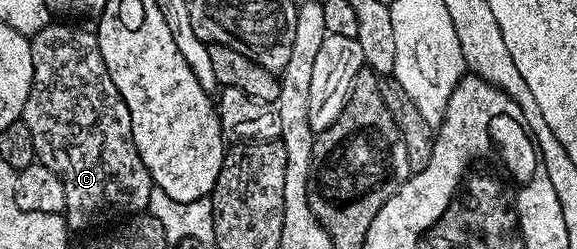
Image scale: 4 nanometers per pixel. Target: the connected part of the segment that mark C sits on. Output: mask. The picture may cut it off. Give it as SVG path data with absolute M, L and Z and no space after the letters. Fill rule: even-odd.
M51 23L45 25L39 33L34 34L30 38L30 46L32 47L32 87L28 95L28 103L24 103L24 111L20 120L25 123L32 133L32 141L35 144L35 155L37 160L44 167L48 167L52 171L56 171L58 178L64 183L64 195L66 196L66 224L71 230L86 229L82 231L90 231L93 225L98 225L101 221L110 221L113 217L122 219L130 215L137 215L147 208L150 204L150 190L152 182L148 167L144 167L144 163L138 154L138 148L134 146L132 139L132 119L128 107L124 103L124 99L120 95L120 91L116 91L116 83L112 83L112 75L108 75L108 67L104 63L104 55L100 55L100 43L98 42L97 32L81 29L78 23Z

